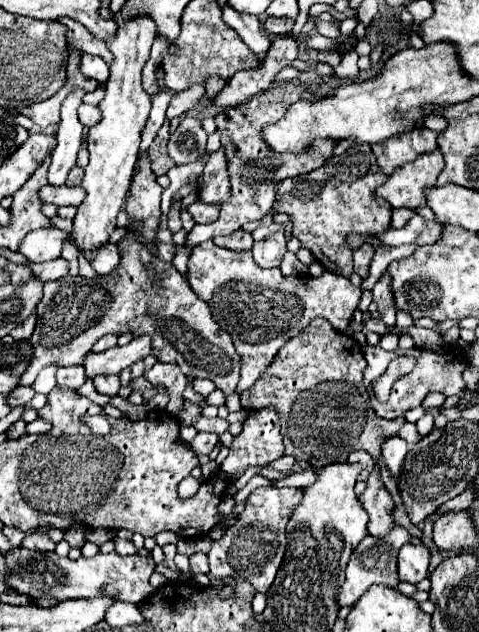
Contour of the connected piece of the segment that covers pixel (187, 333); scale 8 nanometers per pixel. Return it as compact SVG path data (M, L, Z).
M148 153L142 155L140 159L140 171L134 175L132 179L132 189L126 201L126 211L130 213L130 219L134 221L134 225L130 229L138 229L146 235L148 241L156 243L158 247L158 255L152 255L150 251L146 251L134 237L126 237L124 241L120 241L120 253L122 253L122 263L118 265L118 269L104 279L94 279L94 281L86 281L84 277L64 277L58 281L50 281L42 287L42 299L36 305L38 311L38 321L36 321L36 329L34 335L30 339L30 343L34 345L34 361L30 363L30 369L26 369L26 373L22 375L20 385L32 385L34 377L40 373L40 369L44 369L46 365L58 365L58 367L66 367L66 365L82 365L86 355L90 353L92 345L106 333L112 335L122 335L132 331L132 335L150 335L152 337L152 355L162 361L162 363L176 363L184 375L190 377L204 377L216 383L216 387L220 391L224 391L224 395L230 395L236 391L238 379L240 379L240 355L236 353L236 347L232 343L232 337L220 329L220 325L212 319L210 307L190 289L188 281L174 269L172 259L176 255L176 245L166 245L156 241L156 229L158 229L158 221L160 221L160 195L162 195L164 187L160 187L156 183L156 177L150 169L150 161L148 161Z

